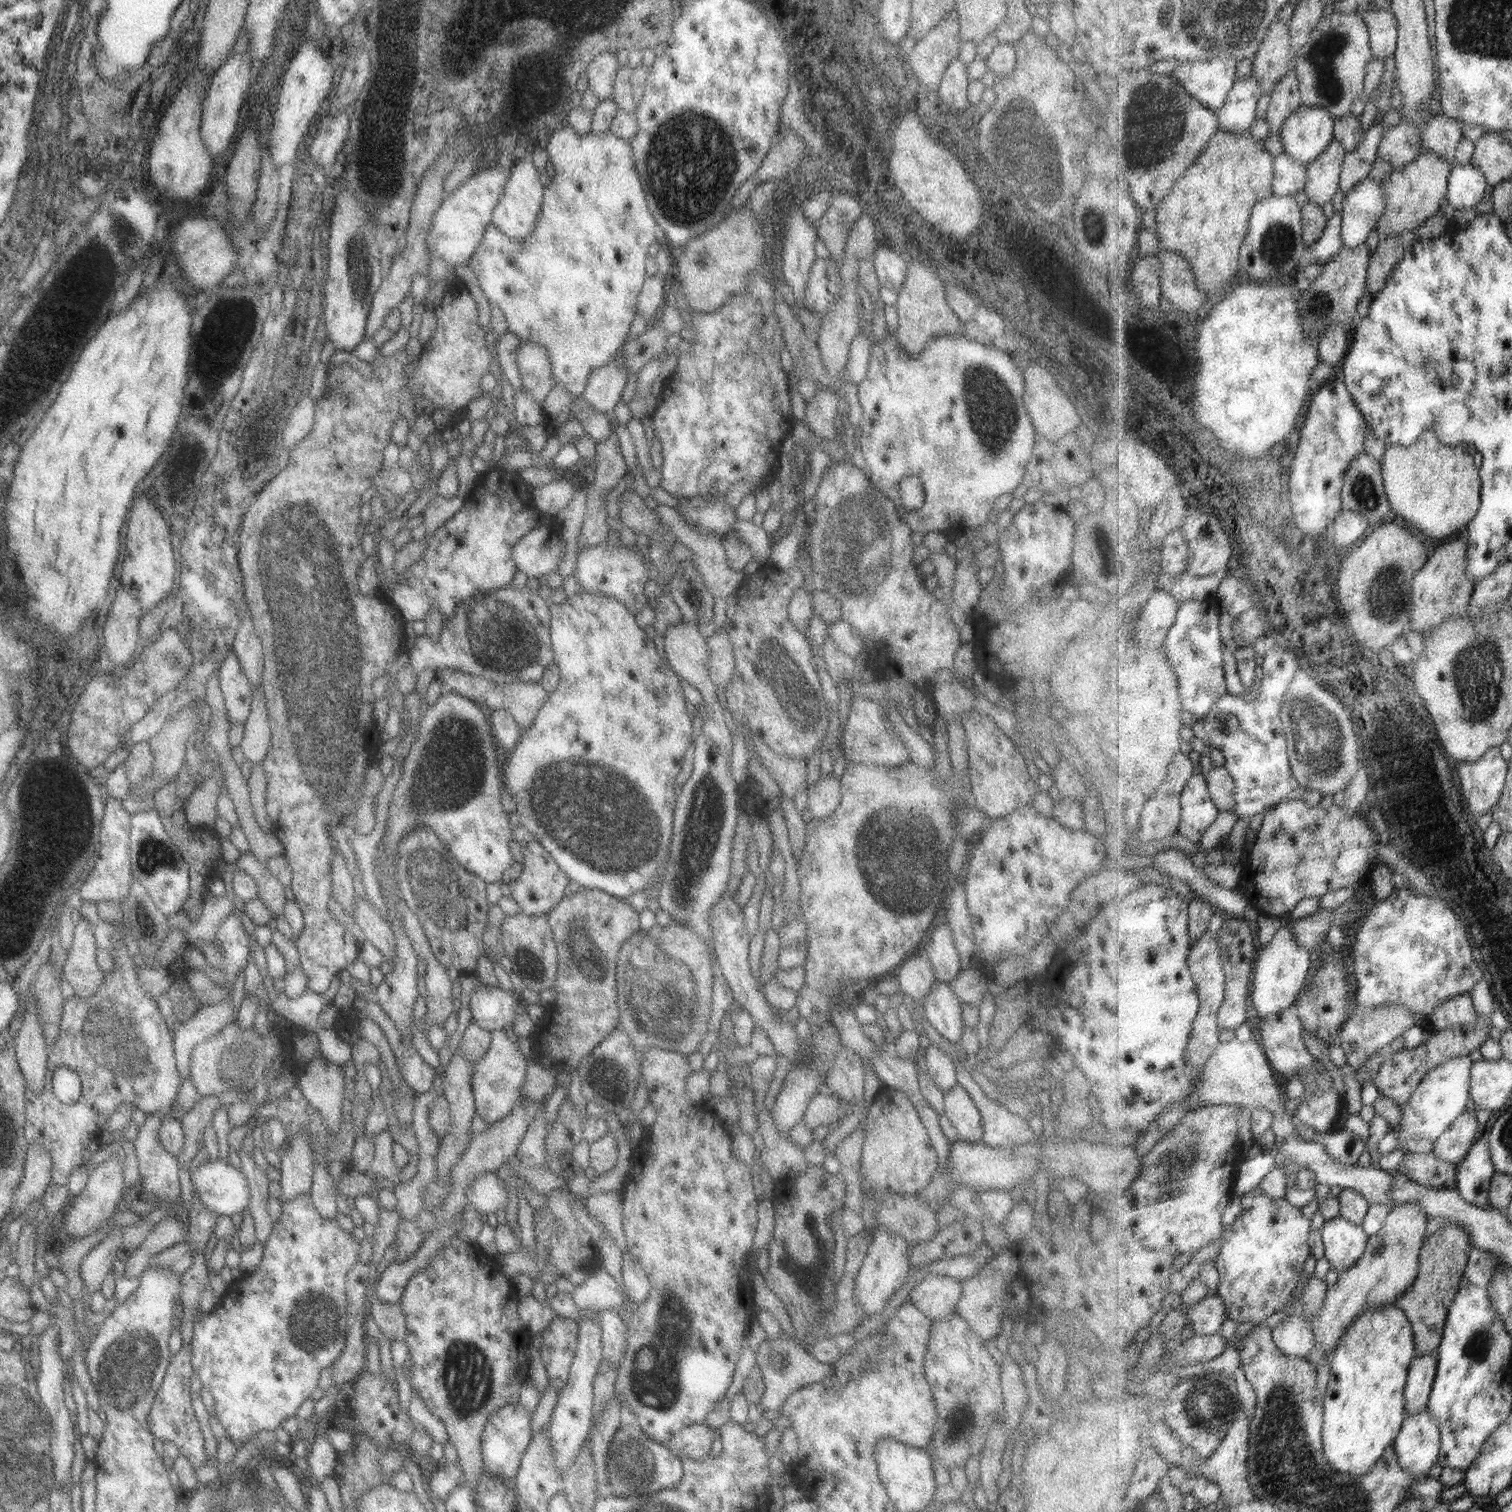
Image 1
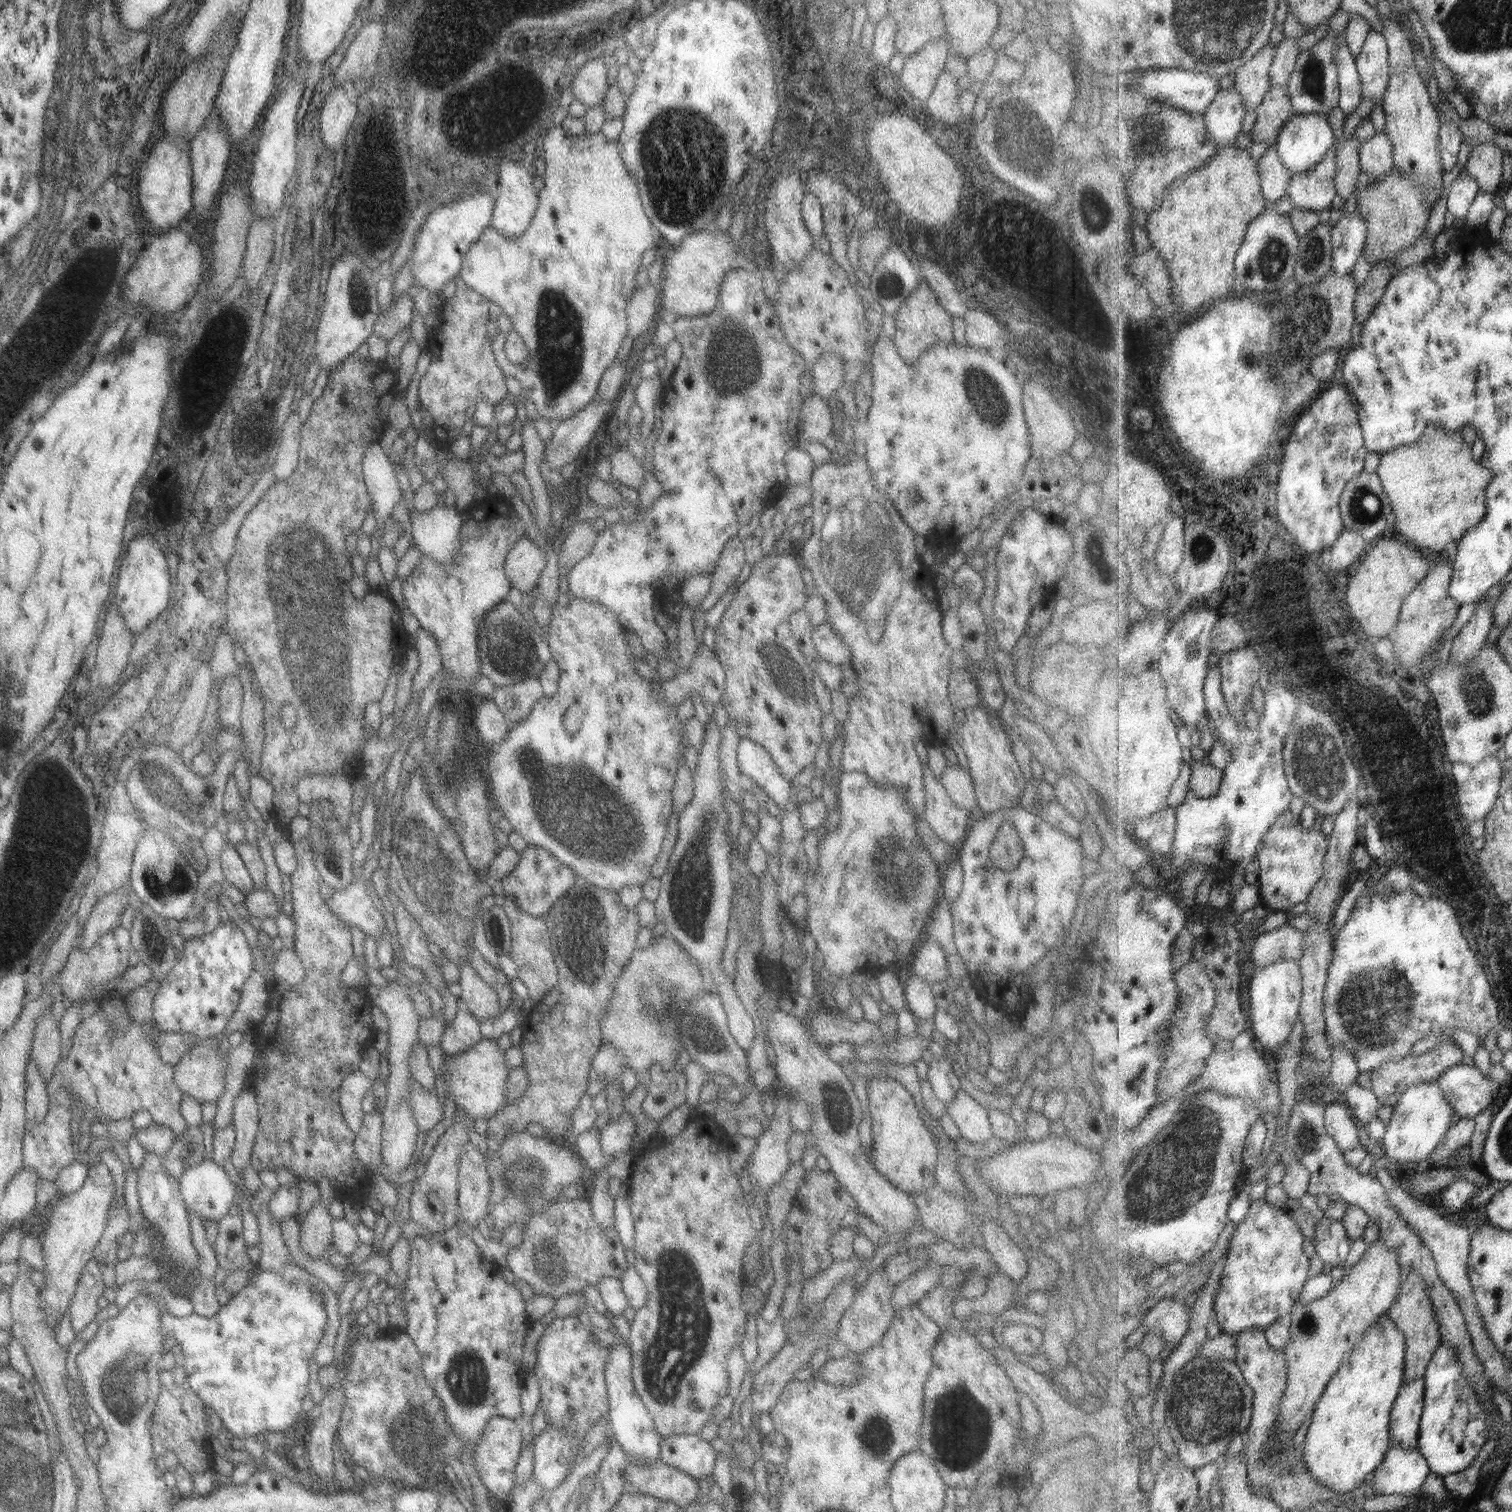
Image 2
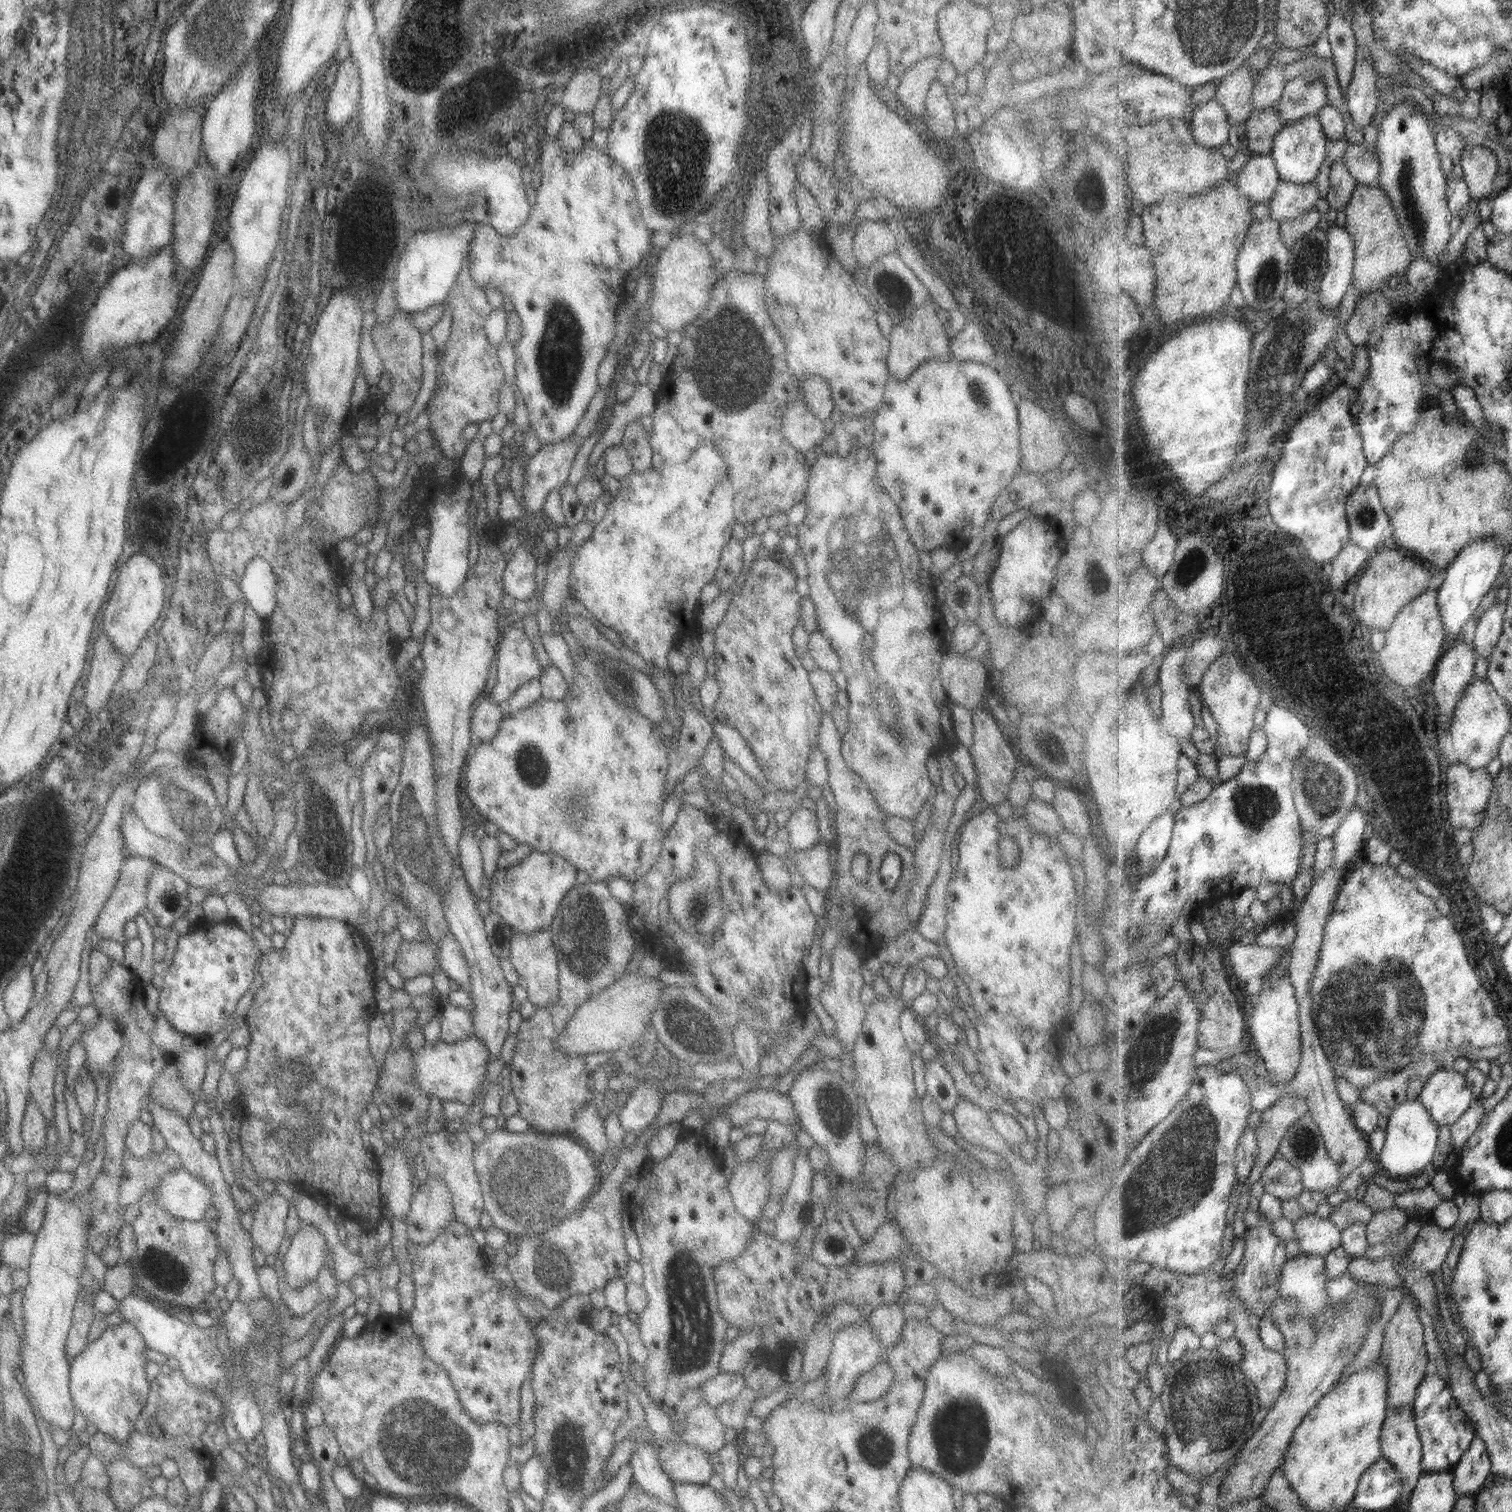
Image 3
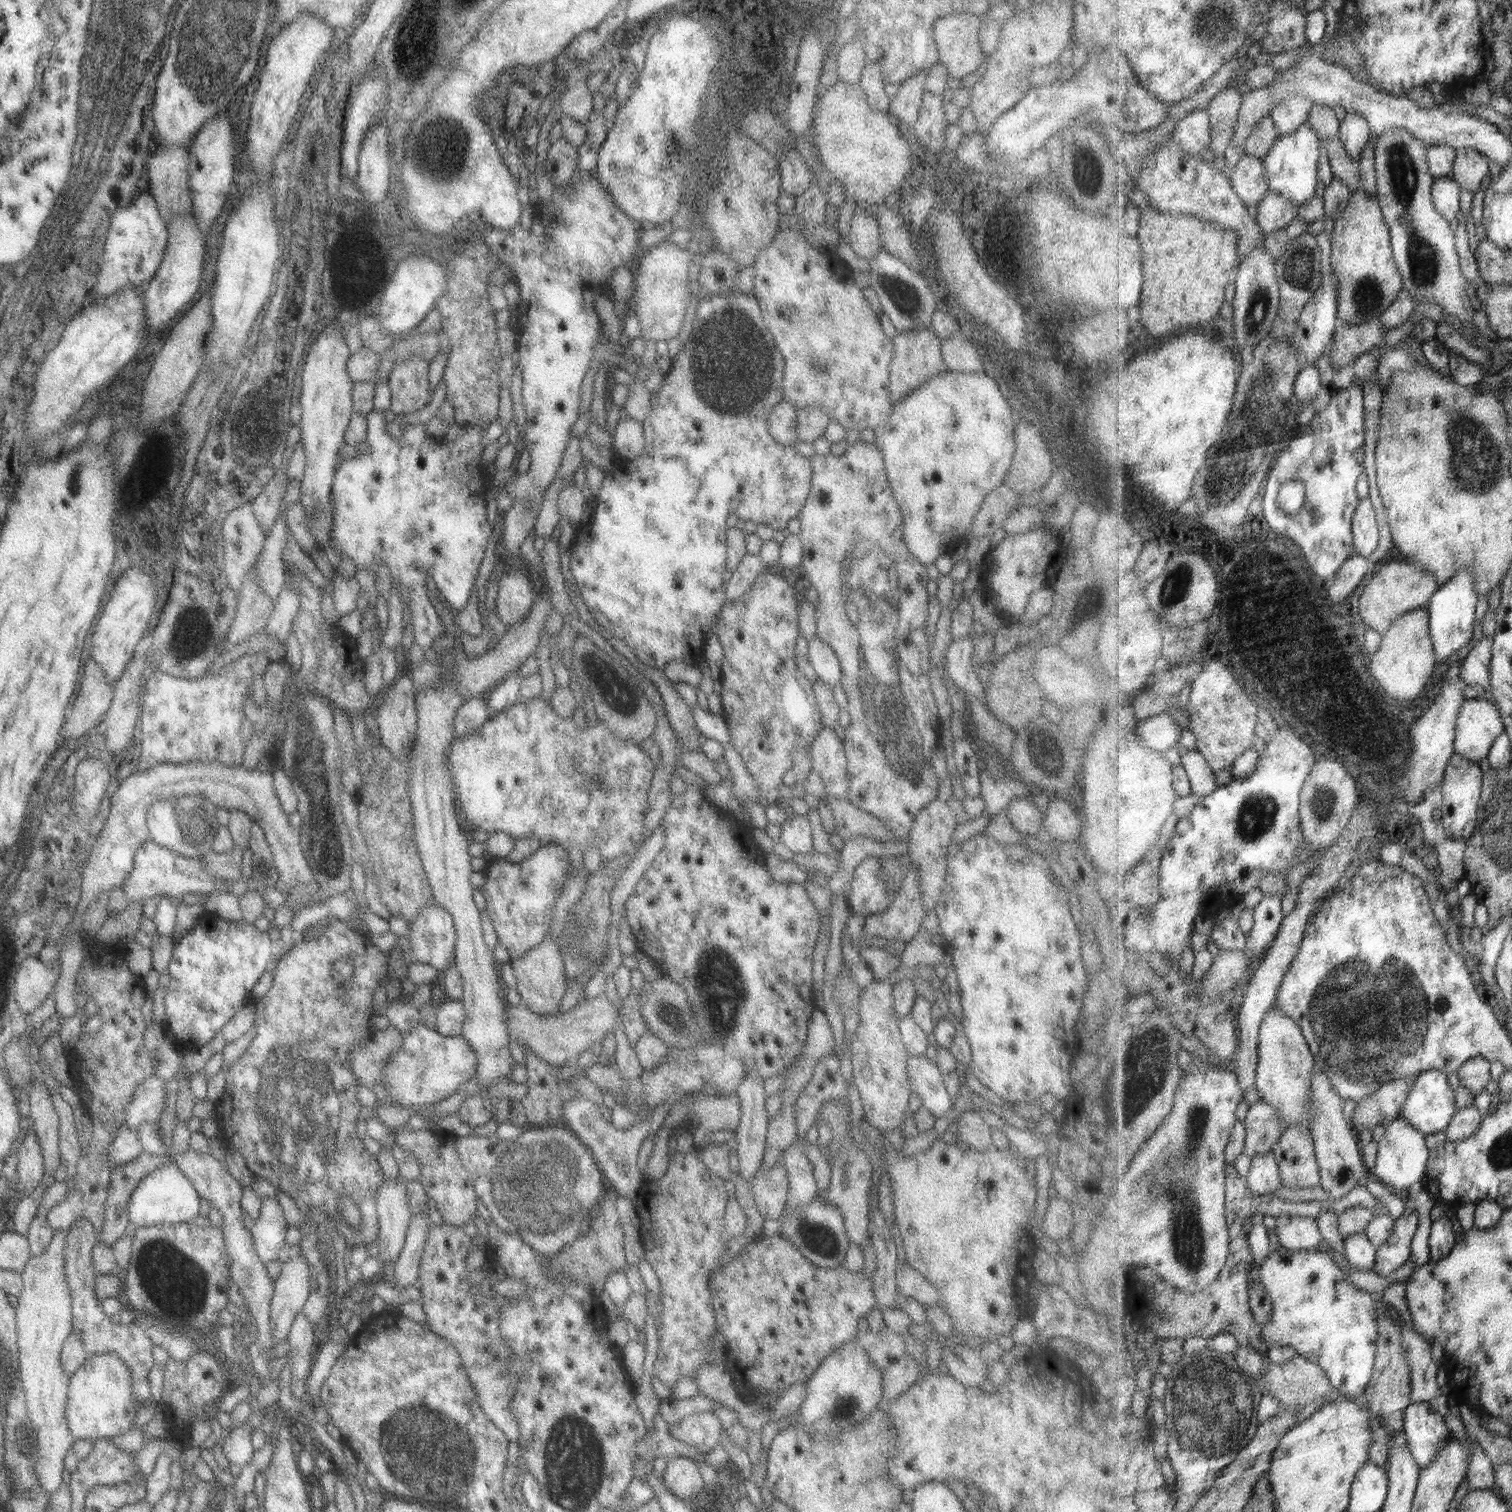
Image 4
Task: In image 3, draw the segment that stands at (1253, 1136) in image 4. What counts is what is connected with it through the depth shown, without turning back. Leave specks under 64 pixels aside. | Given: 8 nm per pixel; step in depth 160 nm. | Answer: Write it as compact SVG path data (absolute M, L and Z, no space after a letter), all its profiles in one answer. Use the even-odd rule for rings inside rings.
M1287 1096L1280 1097L1271 1108L1268 1108L1262 1113L1260 1118L1260 1123L1256 1127L1256 1137L1258 1144L1258 1155L1257 1162L1252 1168L1252 1173L1249 1175L1249 1178L1245 1180L1243 1187L1240 1190L1239 1198L1237 1199L1237 1208L1235 1208L1235 1220L1232 1222L1233 1232L1235 1236L1238 1236L1244 1233L1244 1228L1246 1224L1244 1223L1243 1217L1247 1210L1248 1200L1250 1198L1249 1191L1250 1186L1253 1186L1255 1182L1261 1181L1263 1171L1267 1168L1267 1165L1277 1156L1277 1153L1280 1152L1280 1144L1284 1139L1284 1136L1288 1133L1289 1128L1293 1126L1302 1116L1307 1115L1308 1112L1308 1100L1304 1096Z

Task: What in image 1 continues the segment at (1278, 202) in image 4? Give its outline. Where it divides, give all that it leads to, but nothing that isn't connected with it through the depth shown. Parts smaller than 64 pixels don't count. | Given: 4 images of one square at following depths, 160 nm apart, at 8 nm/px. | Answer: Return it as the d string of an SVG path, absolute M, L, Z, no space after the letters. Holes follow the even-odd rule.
M1335 139L1325 152L1308 164L1307 182L1303 191L1309 203L1322 205L1335 198L1337 190L1340 189L1340 178L1347 153L1342 141Z

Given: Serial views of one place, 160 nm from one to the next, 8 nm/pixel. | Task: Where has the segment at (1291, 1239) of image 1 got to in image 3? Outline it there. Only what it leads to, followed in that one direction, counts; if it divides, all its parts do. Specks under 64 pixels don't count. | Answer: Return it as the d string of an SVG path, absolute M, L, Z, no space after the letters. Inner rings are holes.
M1260 1213L1260 1219L1262 1222L1258 1226L1253 1228L1247 1228L1244 1235L1244 1254L1240 1265L1236 1268L1233 1276L1233 1292L1236 1293L1236 1297L1239 1297L1242 1301L1241 1304L1245 1304L1253 1314L1262 1319L1266 1319L1273 1308L1273 1302L1276 1298L1281 1297L1281 1289L1279 1289L1279 1276L1285 1268L1285 1263L1289 1263L1289 1256L1287 1256L1287 1248L1285 1245L1287 1242L1281 1241L1279 1237L1273 1234L1273 1226L1270 1220L1264 1214Z

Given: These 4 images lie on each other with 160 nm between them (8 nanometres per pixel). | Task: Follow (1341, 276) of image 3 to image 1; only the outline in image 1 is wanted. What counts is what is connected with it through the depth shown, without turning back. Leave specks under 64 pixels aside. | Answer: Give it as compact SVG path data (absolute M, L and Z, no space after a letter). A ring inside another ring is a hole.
M1371 177L1361 181L1342 202L1342 239L1344 247L1363 246L1385 212L1388 196L1381 182Z

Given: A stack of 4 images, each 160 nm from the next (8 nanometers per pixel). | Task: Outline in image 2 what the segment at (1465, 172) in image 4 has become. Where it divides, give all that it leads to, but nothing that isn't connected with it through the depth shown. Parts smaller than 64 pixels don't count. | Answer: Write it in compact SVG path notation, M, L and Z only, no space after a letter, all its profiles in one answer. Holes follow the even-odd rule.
M1492 142L1470 148L1467 173L1478 180L1480 190L1496 194L1504 179L1504 149Z

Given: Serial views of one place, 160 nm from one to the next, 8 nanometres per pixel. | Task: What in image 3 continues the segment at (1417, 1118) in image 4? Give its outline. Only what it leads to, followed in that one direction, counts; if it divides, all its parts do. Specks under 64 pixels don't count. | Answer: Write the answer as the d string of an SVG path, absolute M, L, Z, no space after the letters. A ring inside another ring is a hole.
M1443 1067L1435 1071L1423 1087L1418 1098L1422 1100L1424 1107L1434 1117L1434 1121L1439 1126L1452 1125L1457 1122L1470 1110L1471 1103L1477 1099L1471 1092L1471 1088L1467 1086L1465 1075L1457 1072L1453 1067Z

